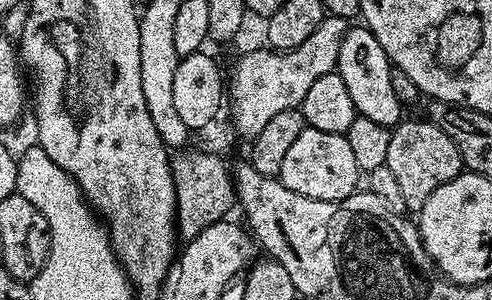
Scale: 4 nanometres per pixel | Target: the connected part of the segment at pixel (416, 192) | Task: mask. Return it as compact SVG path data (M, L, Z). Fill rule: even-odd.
M426 117L403 118L391 130L385 167L392 169L392 177L396 177L396 185L400 185L400 194L404 196L406 211L410 213L421 211L424 201L428 201L428 197L432 197L432 193L436 193L440 185L452 181L464 170L460 149L456 149L452 137L448 137L444 129L440 129Z

